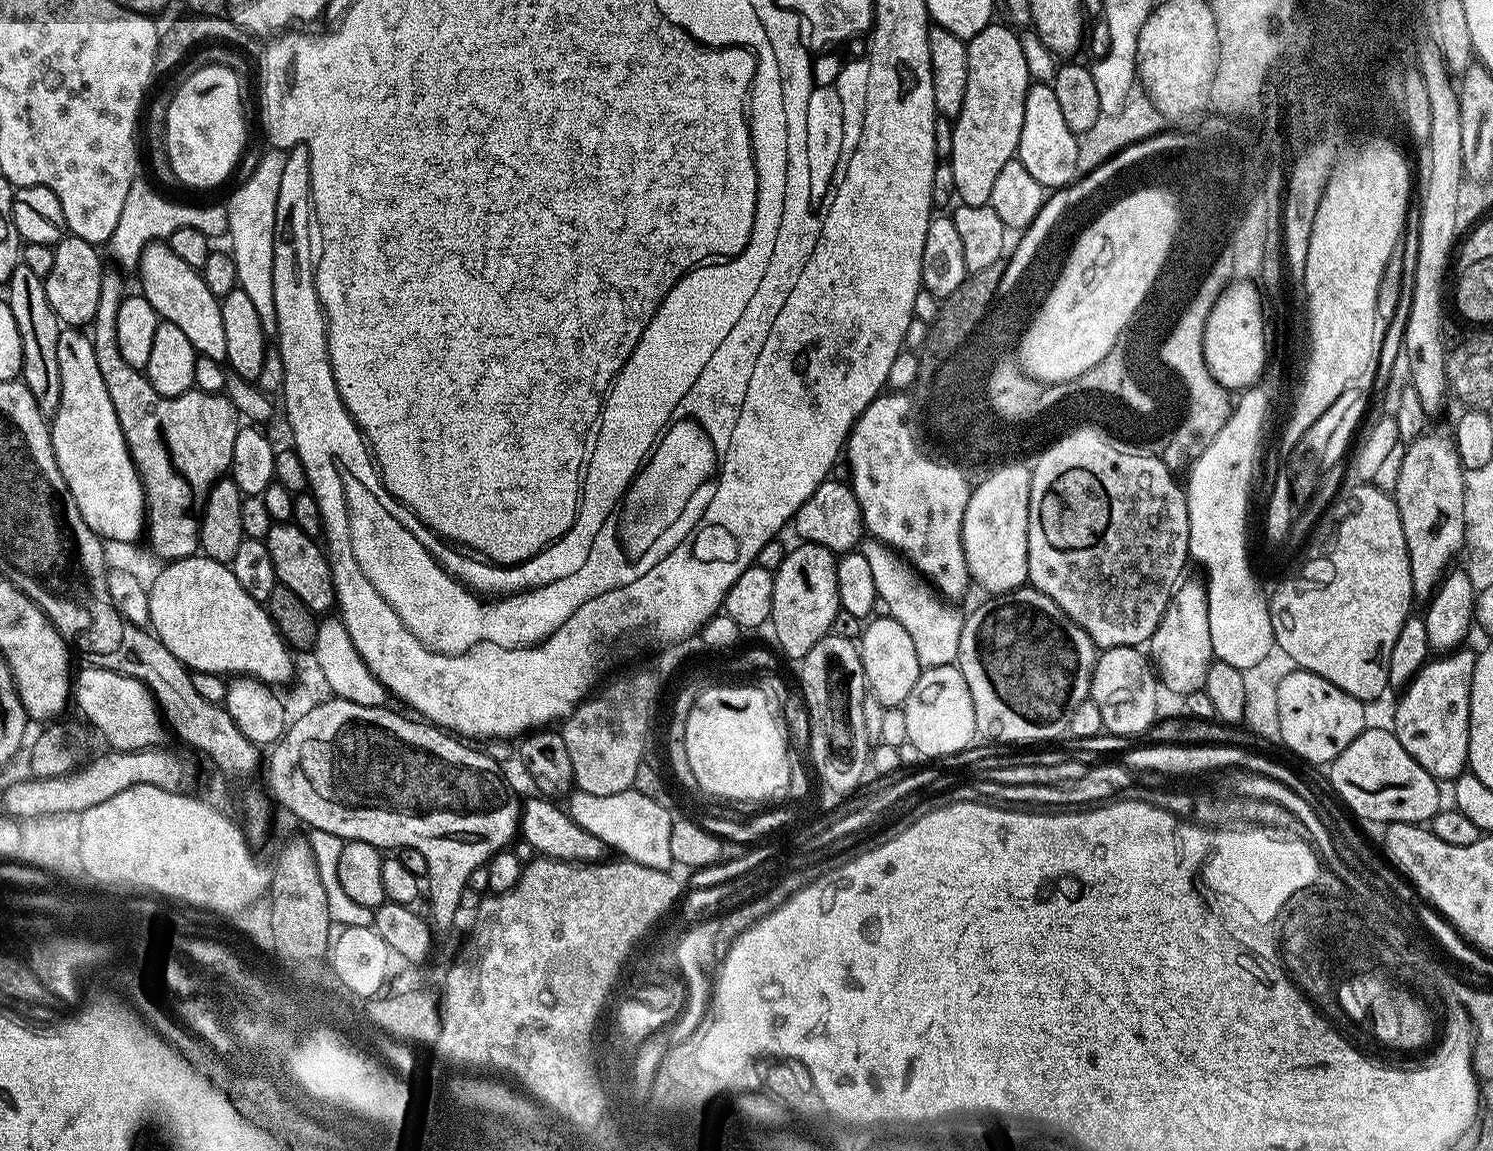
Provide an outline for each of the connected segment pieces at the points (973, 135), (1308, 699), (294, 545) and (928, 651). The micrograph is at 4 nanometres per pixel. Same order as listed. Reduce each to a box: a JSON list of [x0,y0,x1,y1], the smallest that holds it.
[[950,22,1030,207],[1276,670,1366,765],[263,523,336,614],[862,538,962,669]]

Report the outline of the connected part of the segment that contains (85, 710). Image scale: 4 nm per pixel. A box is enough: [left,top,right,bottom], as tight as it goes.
[74,666,166,752]

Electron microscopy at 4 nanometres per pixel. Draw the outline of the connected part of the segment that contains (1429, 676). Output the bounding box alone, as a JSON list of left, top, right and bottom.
[1394,646,1477,782]

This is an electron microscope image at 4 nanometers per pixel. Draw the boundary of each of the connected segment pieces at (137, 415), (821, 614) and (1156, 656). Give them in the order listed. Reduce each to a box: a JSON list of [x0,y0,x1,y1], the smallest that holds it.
[[90,271,184,472],[770,543,842,662],[1148,581,1211,696]]

